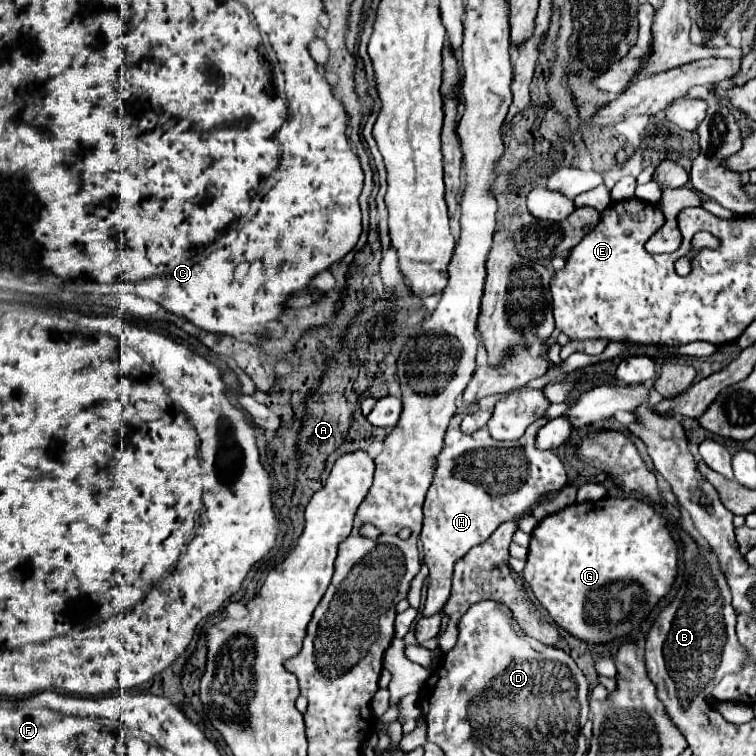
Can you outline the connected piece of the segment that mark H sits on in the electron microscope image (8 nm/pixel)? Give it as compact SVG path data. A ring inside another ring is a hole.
M539 419L533 425L527 427L525 435L517 441L493 441L485 427L477 429L475 433L467 435L459 429L449 429L445 435L445 445L441 453L437 455L437 465L433 473L433 483L427 491L425 505L423 505L423 529L421 529L421 541L423 541L423 563L429 567L429 585L427 585L427 599L421 615L435 615L443 609L445 601L451 595L451 575L453 565L473 547L483 543L503 521L513 521L525 513L531 511L531 507L537 503L537 499L545 493L559 491L567 485L565 465L553 451L539 451L535 449L535 433L545 421ZM483 481L491 481L491 493L483 485Z

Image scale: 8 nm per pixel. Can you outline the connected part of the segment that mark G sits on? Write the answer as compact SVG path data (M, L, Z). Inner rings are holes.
M603 497L599 501L587 501L587 503L579 503L579 505L575 503L575 505L569 505L569 507L549 515L549 517L545 517L531 533L527 565L523 569L523 579L529 583L537 601L549 611L549 615L555 619L555 623L559 627L563 627L565 631L581 637L583 641L593 641L593 643L607 643L607 641L616 638L617 633L619 633L619 637L627 636L634 626L639 625L651 613L651 609L659 603L659 599L669 593L669 589L675 581L675 575L677 575L677 545L671 539L671 531L667 529L665 519L643 501L615 499L615 497Z

